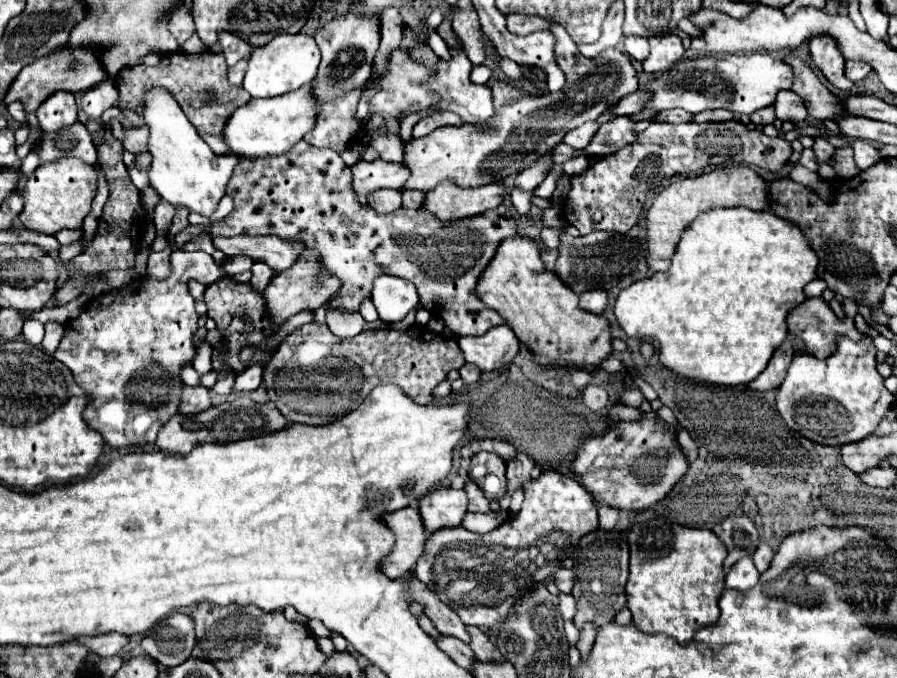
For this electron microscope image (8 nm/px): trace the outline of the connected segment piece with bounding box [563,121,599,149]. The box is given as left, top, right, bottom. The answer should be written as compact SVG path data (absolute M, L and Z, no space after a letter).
M593 121L593 123L583 123L581 127L569 131L569 133L565 135L563 143L569 143L569 145L575 147L575 149L585 149L585 147L589 145L589 141L593 139L593 135L597 133L597 127L599 127L597 121Z

